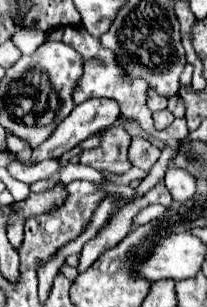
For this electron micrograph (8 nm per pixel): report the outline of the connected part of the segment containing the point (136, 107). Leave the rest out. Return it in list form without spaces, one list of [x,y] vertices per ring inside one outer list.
[[[65,26],[63,28],[63,42],[73,46],[81,56],[83,56],[83,64],[85,64],[85,72],[83,72],[83,78],[79,80],[79,86],[73,94],[73,100],[75,104],[81,104],[89,98],[113,98],[119,108],[121,108],[121,116],[127,116],[127,118],[133,118],[137,124],[141,124],[141,128],[161,140],[163,144],[171,138],[185,138],[189,134],[187,123],[185,118],[175,118],[173,123],[165,130],[155,130],[153,128],[153,118],[151,118],[151,110],[145,106],[145,90],[147,90],[147,84],[143,78],[131,78],[127,74],[127,70],[123,70],[123,66],[119,64],[117,56],[113,56],[113,52],[109,52],[109,48],[103,48],[101,42],[91,36],[83,26]]]

